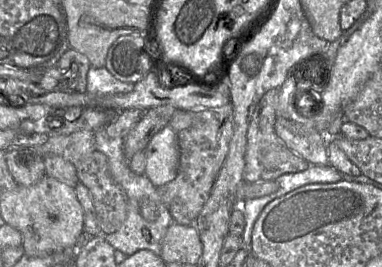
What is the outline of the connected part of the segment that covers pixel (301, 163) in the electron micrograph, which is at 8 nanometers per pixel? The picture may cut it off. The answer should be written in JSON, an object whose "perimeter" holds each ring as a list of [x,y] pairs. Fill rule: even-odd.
{"perimeter":[[[279,89],[267,91],[254,107],[247,130],[247,146],[243,179],[246,182],[273,181],[287,173],[304,171],[312,166],[298,154],[292,152],[278,137],[275,130],[276,110],[279,102]]]}

